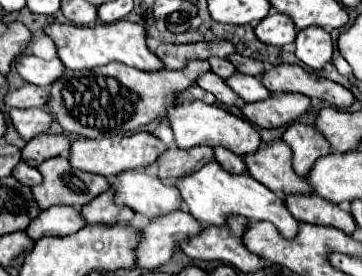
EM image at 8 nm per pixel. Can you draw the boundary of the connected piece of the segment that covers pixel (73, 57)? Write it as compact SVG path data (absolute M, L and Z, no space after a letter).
M118 21L110 25L94 25L94 27L76 27L76 25L60 25L52 23L46 29L46 35L56 43L58 57L62 59L64 67L72 71L82 69L94 69L112 61L142 69L142 71L160 71L164 69L164 63L160 57L156 57L148 45L146 45L146 29L138 23L130 21Z

